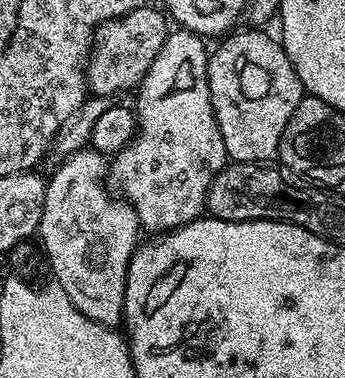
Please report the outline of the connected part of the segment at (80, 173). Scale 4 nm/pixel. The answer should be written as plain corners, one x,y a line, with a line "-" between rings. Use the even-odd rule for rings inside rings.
83,148
57,164
59,166
55,168
54,175
49,175
46,184
44,212
40,216
37,233
46,249
46,258
54,273
53,281
65,292
66,298
72,300
72,304
76,304
84,316
88,316
88,320
101,322
111,328
117,327
123,321
128,264
140,245
138,217
125,198
115,196
105,185
101,186
101,182
105,183
108,178
107,155
93,148

